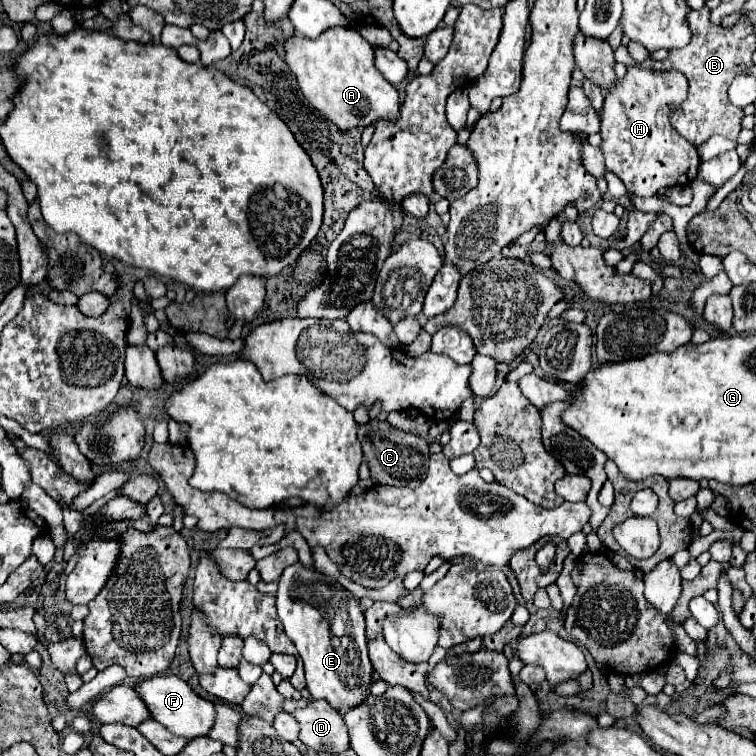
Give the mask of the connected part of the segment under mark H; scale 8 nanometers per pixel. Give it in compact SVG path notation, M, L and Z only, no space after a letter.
M627 67L627 75L605 95L601 115L601 149L605 165L607 171L615 173L637 197L653 197L661 187L689 185L697 177L701 165L697 147L687 139L681 139L669 123L669 105L681 105L685 95L687 77L683 73L649 71L643 67Z

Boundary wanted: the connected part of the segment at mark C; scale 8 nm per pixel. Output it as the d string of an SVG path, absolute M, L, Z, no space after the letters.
M369 419L369 423L359 425L359 441L363 445L373 483L393 487L417 487L425 479L429 463L429 443L423 437L413 437L389 425L387 421Z

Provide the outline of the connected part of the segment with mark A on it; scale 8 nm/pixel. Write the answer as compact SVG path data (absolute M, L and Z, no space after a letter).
M331 27L321 35L319 39L305 39L305 37L291 37L285 41L285 61L291 67L291 71L297 77L297 83L303 91L303 95L309 99L309 103L327 115L341 131L347 129L365 129L367 125L377 123L377 119L389 119L397 121L401 101L399 91L377 71L373 63L373 47L359 35L359 31L349 27Z

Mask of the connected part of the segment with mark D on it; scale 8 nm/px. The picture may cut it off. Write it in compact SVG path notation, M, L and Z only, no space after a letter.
M311 701L305 709L297 709L295 719L299 721L299 739L325 753L343 753L349 749L349 731L345 727L343 715L323 701Z

